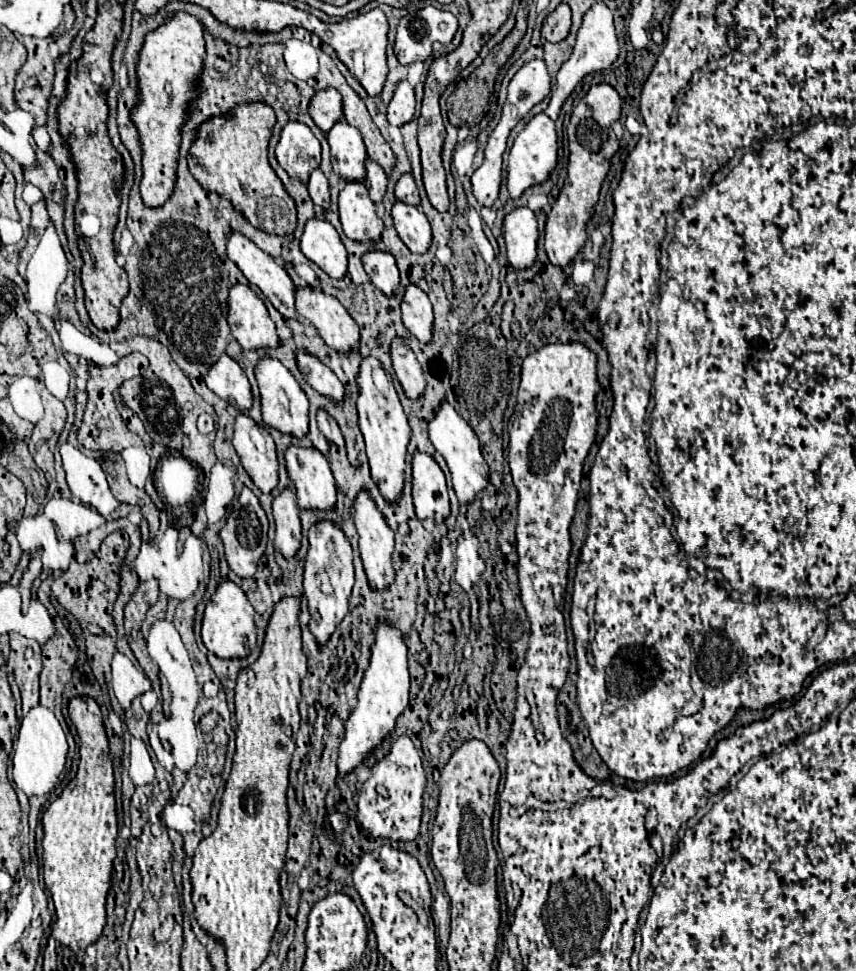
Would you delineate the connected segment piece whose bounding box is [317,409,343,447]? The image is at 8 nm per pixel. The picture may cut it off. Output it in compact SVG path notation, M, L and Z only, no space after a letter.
M319 409L317 423L319 423L319 431L327 437L329 443L333 443L337 447L343 447L343 435L339 431L339 425L337 425L337 421L329 413L325 413L323 409Z

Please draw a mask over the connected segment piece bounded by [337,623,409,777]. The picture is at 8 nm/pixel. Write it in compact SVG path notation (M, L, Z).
M379 623L377 639L371 649L371 663L365 671L361 689L359 689L359 703L351 711L349 721L345 723L345 739L339 747L337 769L339 777L349 775L357 765L361 765L369 753L381 745L381 741L393 731L397 717L409 705L409 671L407 671L407 647L399 629L391 627L389 623Z

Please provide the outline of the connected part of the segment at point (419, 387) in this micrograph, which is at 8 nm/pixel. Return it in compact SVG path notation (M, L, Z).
M401 337L393 339L391 343L391 359L393 359L395 375L405 391L405 397L419 399L427 385L425 375L419 361L415 359L415 353L409 349L409 345Z

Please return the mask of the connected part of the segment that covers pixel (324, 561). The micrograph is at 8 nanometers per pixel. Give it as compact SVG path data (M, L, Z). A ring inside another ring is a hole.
M321 521L309 531L309 553L305 563L307 573L307 601L309 601L309 631L313 633L317 645L325 645L333 635L335 627L343 621L349 611L349 595L353 587L353 551L345 533L331 521ZM311 577L311 581L309 581Z

